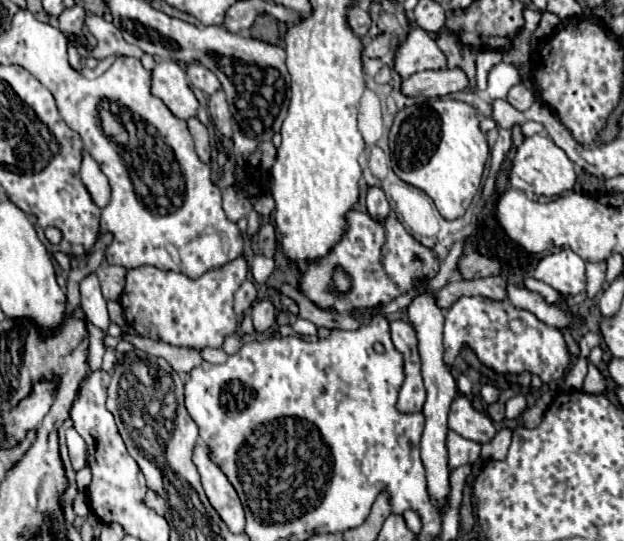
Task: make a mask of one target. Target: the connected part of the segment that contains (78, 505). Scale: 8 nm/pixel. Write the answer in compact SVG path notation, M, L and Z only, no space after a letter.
M79 490L77 492L77 496L73 498L73 512L77 514L77 516L81 516L81 518L85 518L87 514L89 514L89 506L87 506L87 496Z

